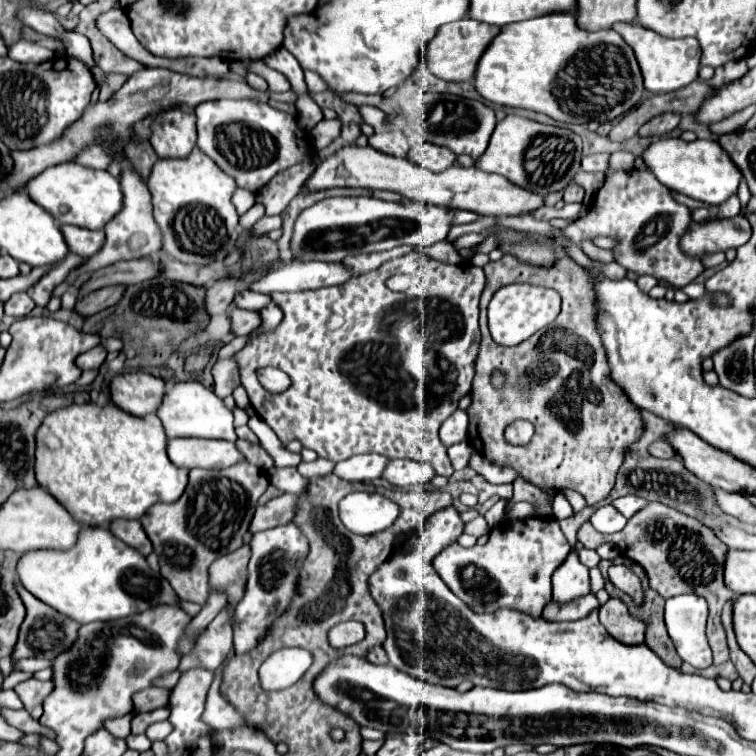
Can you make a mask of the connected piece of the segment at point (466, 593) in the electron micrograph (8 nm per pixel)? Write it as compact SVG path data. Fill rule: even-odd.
M532 516L496 526L484 546L462 548L452 544L435 556L432 565L448 588L474 612L510 608L540 618L544 606L552 600L550 578L568 554L570 544L564 540L558 520Z

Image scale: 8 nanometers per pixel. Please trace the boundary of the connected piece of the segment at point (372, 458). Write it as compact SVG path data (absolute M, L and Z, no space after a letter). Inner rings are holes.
M360 454L338 462L334 468L334 474L350 482L370 482L384 474L388 462L390 460L380 454Z

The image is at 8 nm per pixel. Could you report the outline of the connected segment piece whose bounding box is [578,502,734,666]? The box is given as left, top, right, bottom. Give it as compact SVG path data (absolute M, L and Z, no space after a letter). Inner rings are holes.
M650 502L646 508L642 508L638 514L634 514L628 520L628 524L622 532L600 534L592 528L590 522L586 522L578 532L578 540L586 548L596 548L602 542L622 544L624 554L630 560L638 562L646 570L650 588L660 592L662 598L672 598L672 596L682 594L682 584L684 584L684 588L688 586L688 590L692 590L694 594L704 596L710 604L708 640L710 640L710 648L714 652L714 664L718 666L718 664L724 664L730 660L730 650L726 644L726 630L722 626L720 614L722 614L722 606L730 598L734 598L734 592L726 588L724 576L722 576L728 546L724 546L724 542L718 540L714 530L706 528L700 520L690 518L688 514L678 512L666 504Z

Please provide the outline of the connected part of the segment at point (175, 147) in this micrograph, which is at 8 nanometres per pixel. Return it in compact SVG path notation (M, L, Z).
M166 110L156 120L152 148L158 158L188 158L196 146L196 116L188 110Z

